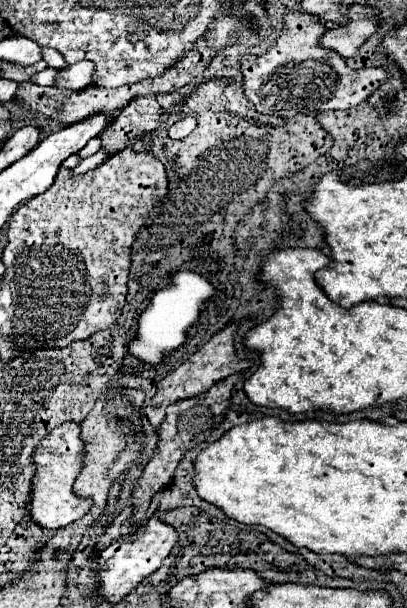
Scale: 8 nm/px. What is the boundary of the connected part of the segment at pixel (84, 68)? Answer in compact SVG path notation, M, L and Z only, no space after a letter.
M86 60L86 62L78 62L78 64L72 64L72 66L64 66L58 70L58 76L56 76L56 82L54 86L56 88L70 88L70 90L82 90L86 86L90 86L90 76L92 76L92 64Z

